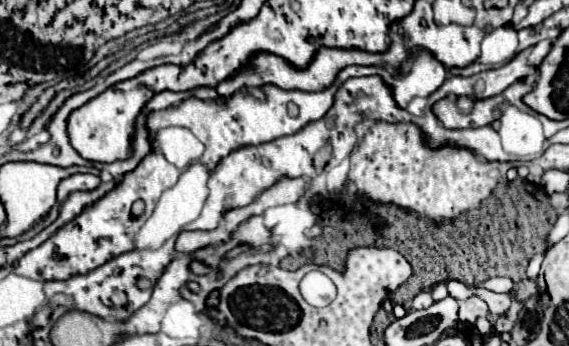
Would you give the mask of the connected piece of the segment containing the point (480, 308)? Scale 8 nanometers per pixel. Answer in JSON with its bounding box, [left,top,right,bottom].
[459,296,489,322]

